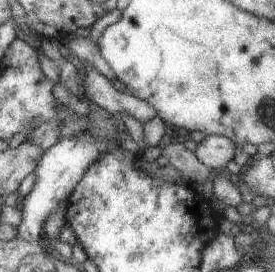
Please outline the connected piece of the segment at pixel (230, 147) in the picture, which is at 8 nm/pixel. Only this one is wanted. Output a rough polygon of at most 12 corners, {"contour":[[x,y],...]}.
{"contour":[[211,135],[195,150],[209,168],[222,169],[240,148],[226,136]]}

